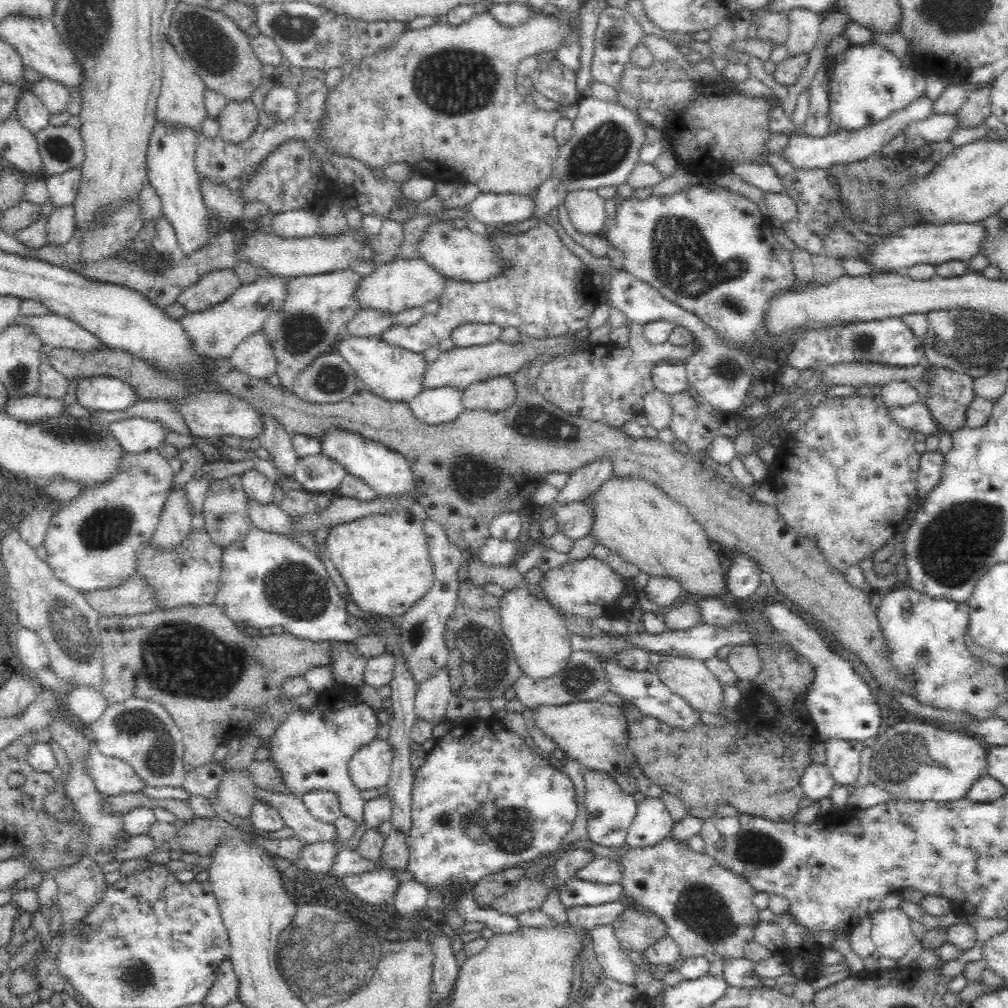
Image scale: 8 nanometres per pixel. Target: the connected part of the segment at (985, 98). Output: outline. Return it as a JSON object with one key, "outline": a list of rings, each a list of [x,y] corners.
{"outline":[[[987,86],[967,94],[968,100],[956,112],[959,128],[974,128],[986,122],[986,118],[991,116],[990,91],[990,86]]]}

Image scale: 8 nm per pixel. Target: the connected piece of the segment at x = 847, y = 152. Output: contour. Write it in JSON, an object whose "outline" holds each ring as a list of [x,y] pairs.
{"outline":[[[924,96],[910,104],[910,107],[892,114],[887,120],[875,122],[875,124],[861,130],[846,131],[838,129],[836,132],[831,132],[824,137],[792,136],[789,138],[788,146],[784,148],[781,156],[792,165],[792,169],[822,168],[828,170],[834,164],[850,164],[866,160],[866,157],[880,153],[886,142],[890,142],[900,132],[905,132],[910,124],[925,120],[930,114],[933,114],[932,104],[934,102]]]}

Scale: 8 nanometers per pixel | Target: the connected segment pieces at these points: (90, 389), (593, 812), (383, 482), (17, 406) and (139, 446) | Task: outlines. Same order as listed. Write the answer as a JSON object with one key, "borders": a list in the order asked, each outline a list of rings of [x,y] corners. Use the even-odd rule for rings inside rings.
{"borders":[[[[98,375],[76,380],[76,403],[87,410],[126,410],[137,401],[134,389],[118,378]]],[[[583,768],[586,787],[585,806],[587,816],[587,831],[592,842],[602,846],[622,846],[637,812],[637,802],[634,795],[625,793],[609,777],[608,773],[597,769]]],[[[339,428],[330,430],[320,440],[321,452],[338,461],[347,470],[348,475],[362,479],[377,496],[388,498],[408,498],[414,495],[414,472],[406,457],[390,450],[386,445],[364,438],[355,432],[346,432]]],[[[32,394],[32,396],[22,396],[22,398],[8,398],[6,400],[6,413],[12,418],[18,418],[20,422],[36,422],[36,420],[42,420],[46,414],[54,418],[54,416],[60,416],[65,412],[64,403],[61,399],[50,398],[46,399],[45,396],[40,394]]],[[[130,417],[111,422],[107,427],[125,452],[136,454],[157,450],[165,442],[166,426],[159,421]]]]}

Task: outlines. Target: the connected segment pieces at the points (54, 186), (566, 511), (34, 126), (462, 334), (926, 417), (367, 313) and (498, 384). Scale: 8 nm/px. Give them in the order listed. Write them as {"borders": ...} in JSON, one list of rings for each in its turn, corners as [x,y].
{"borders":[[[[74,168],[58,175],[44,177],[48,185],[48,196],[52,206],[73,206],[76,193],[82,184],[82,168]]],[[[588,501],[572,502],[556,506],[552,516],[557,522],[557,530],[571,539],[579,539],[592,530],[594,524],[594,505]]],[[[27,87],[22,90],[15,116],[30,133],[38,133],[49,126],[50,116],[38,96]]],[[[466,323],[456,327],[450,338],[456,347],[482,346],[500,339],[502,330],[495,324]]],[[[920,400],[908,406],[887,407],[887,413],[892,422],[895,422],[900,428],[914,433],[940,435],[941,430],[933,421],[928,407]]],[[[360,309],[348,324],[345,324],[343,333],[358,338],[379,337],[395,322],[393,315],[374,309]]],[[[509,375],[496,376],[476,382],[461,393],[462,404],[468,410],[500,412],[516,398],[518,385]]]]}

